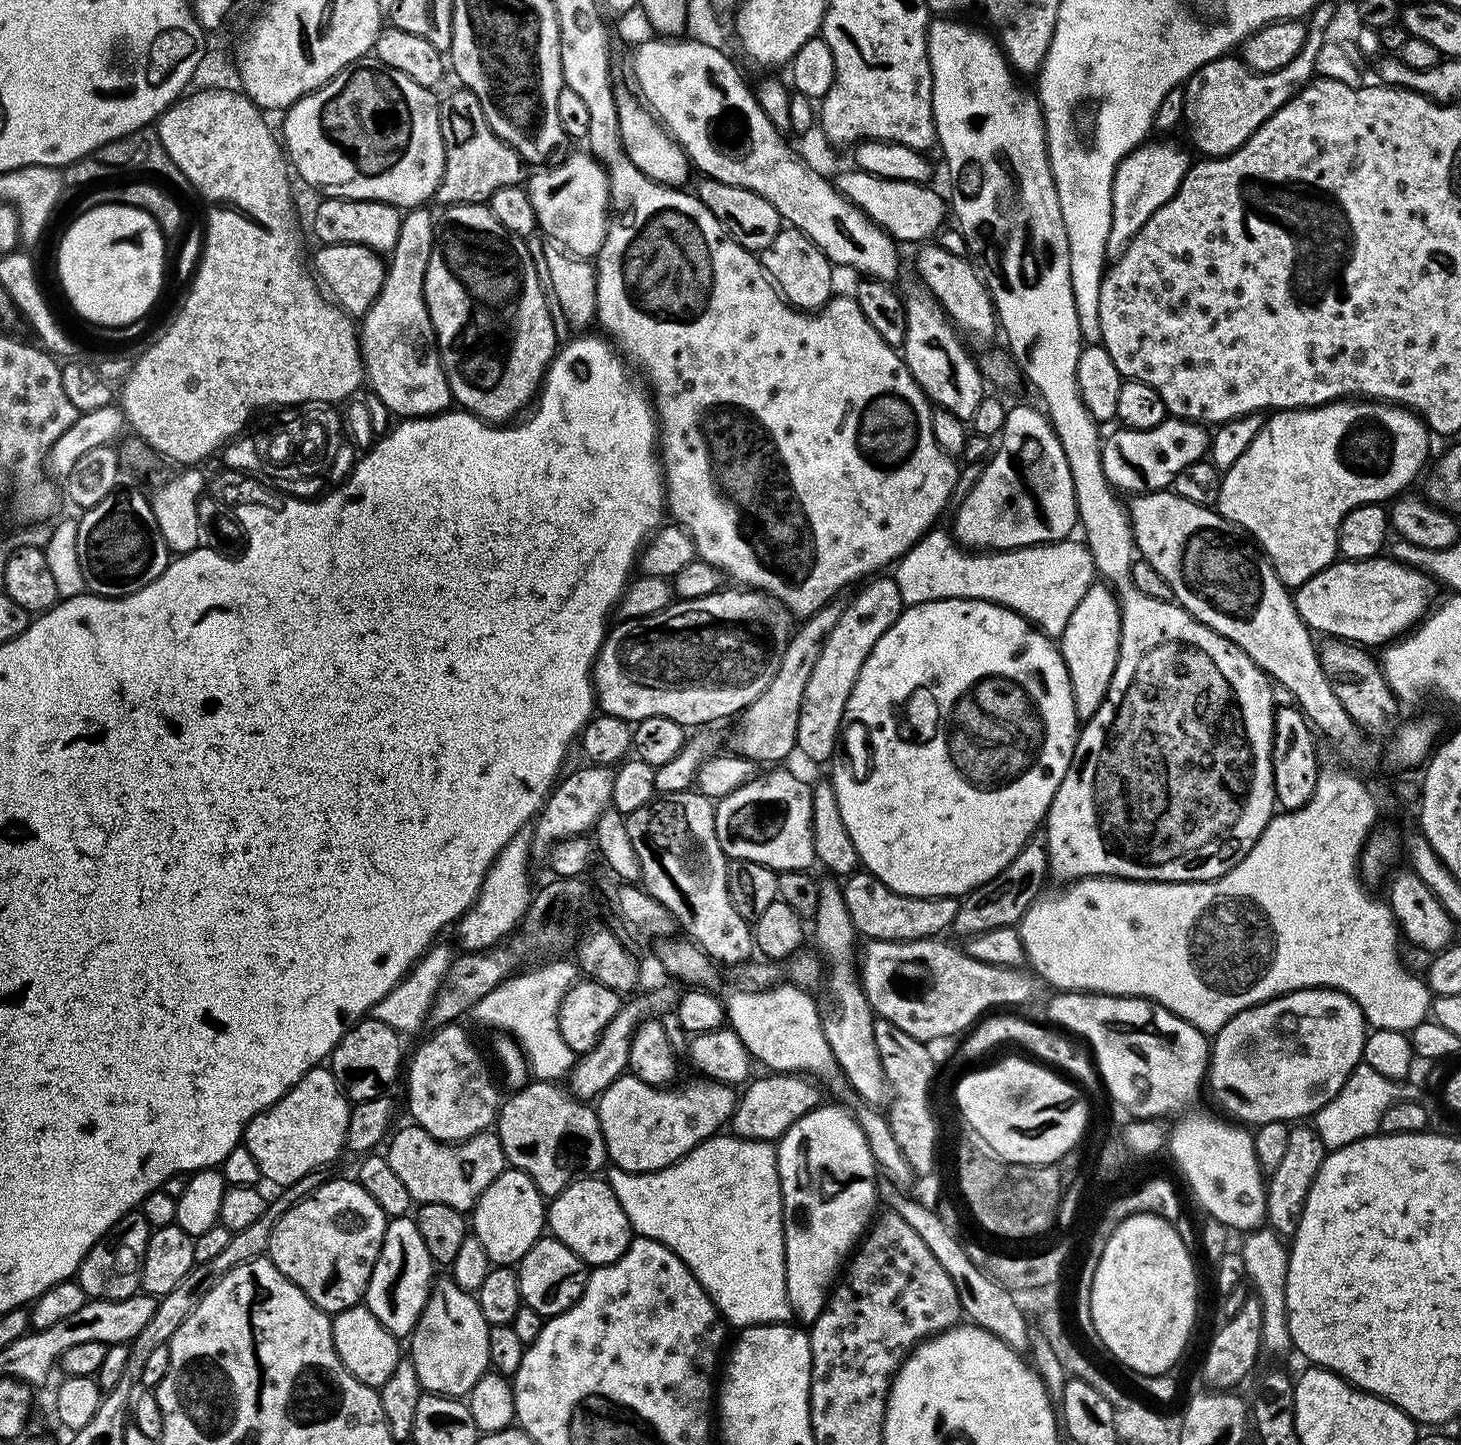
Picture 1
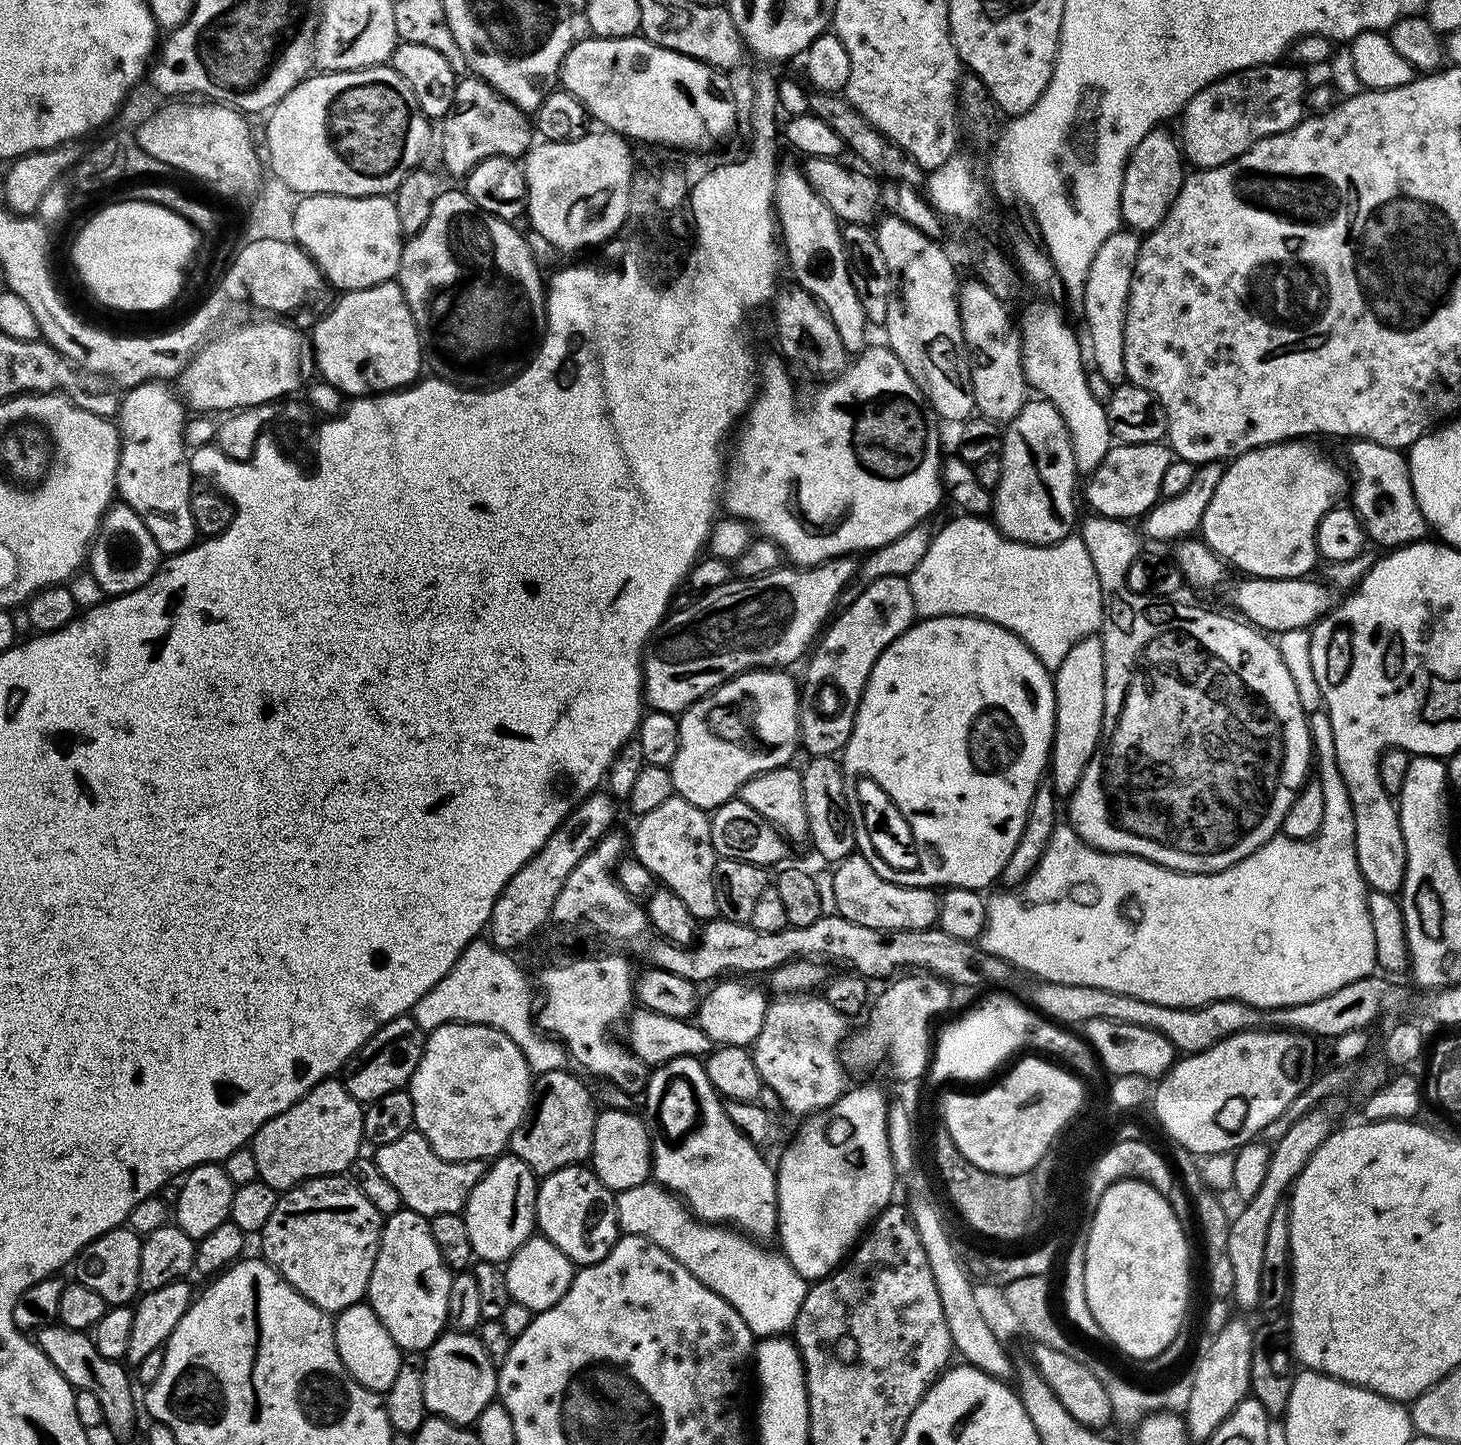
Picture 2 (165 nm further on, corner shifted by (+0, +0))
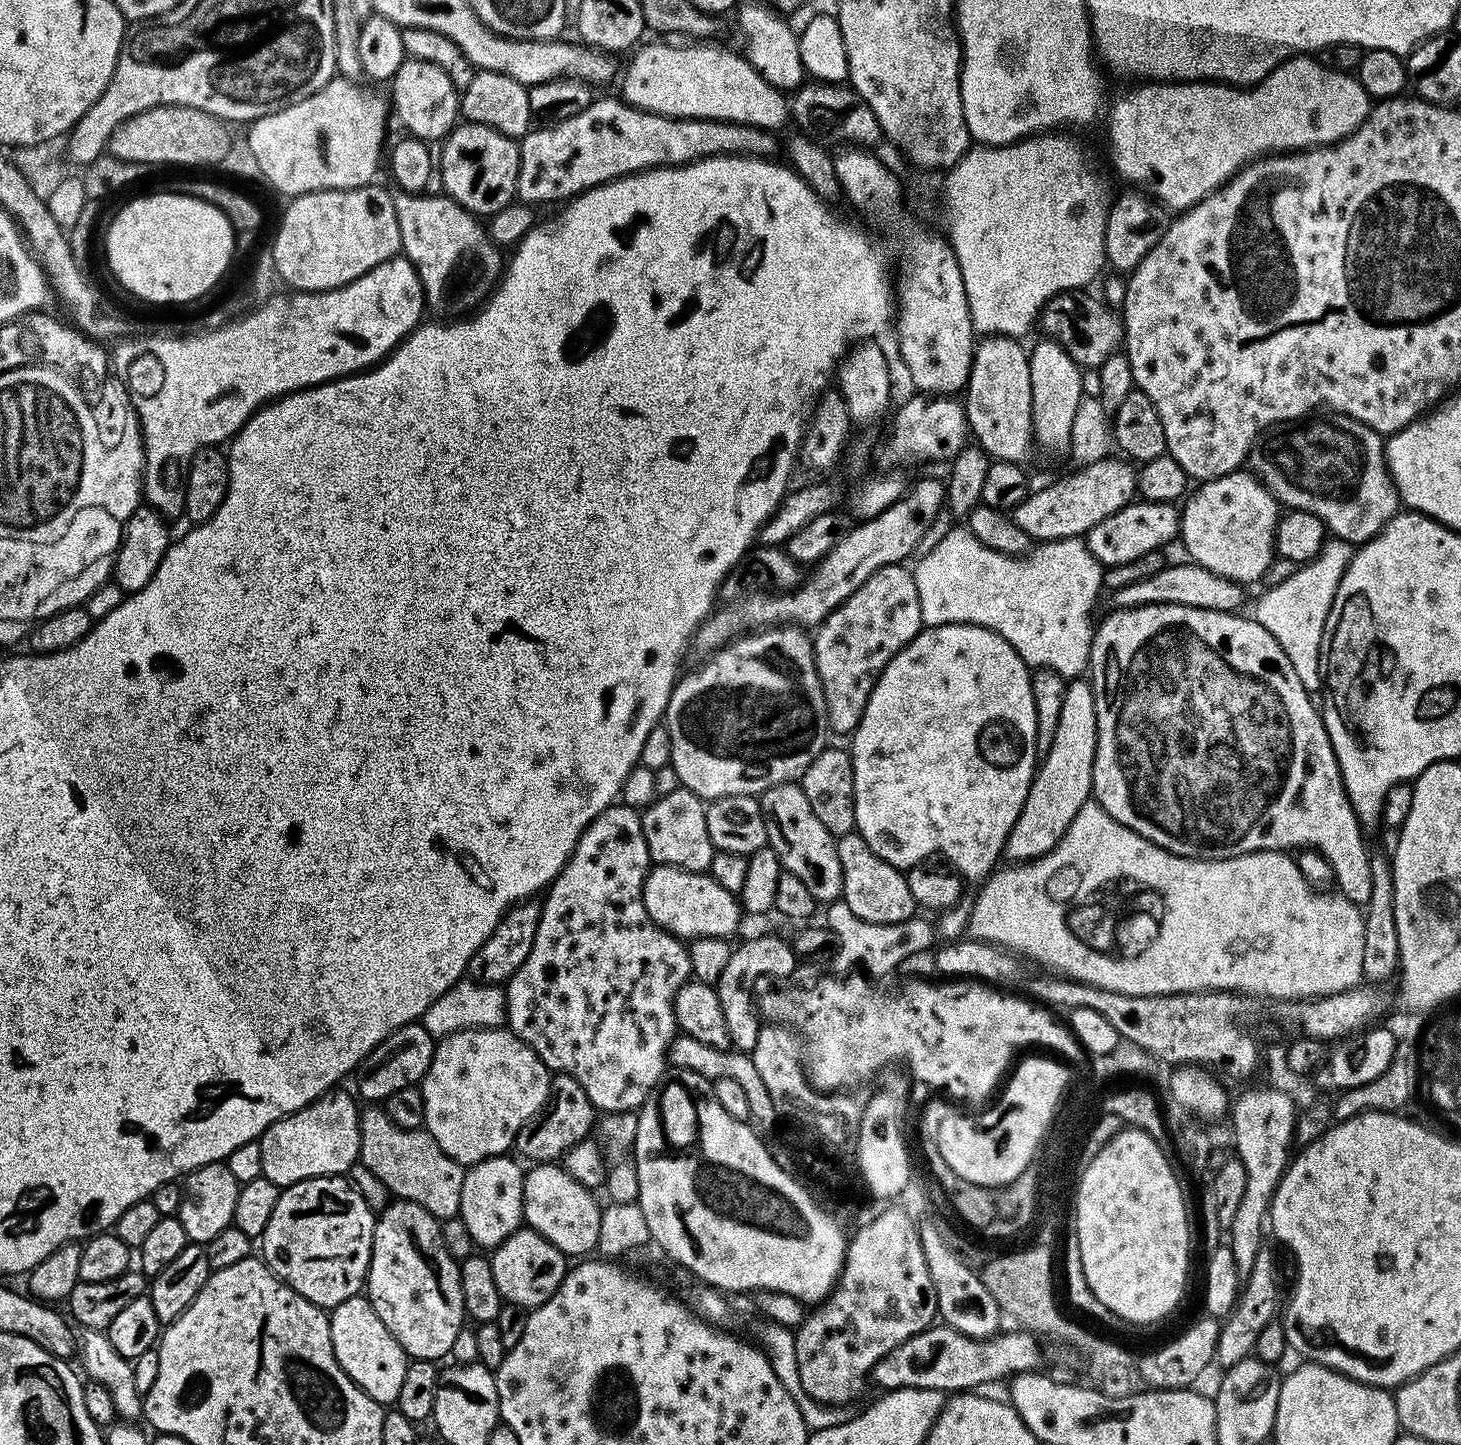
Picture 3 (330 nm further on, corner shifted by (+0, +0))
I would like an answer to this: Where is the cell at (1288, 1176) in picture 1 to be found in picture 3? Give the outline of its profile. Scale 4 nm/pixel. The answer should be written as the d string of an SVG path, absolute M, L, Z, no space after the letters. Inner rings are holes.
M1261 1246L1258 1258L1254 1258L1254 1270L1250 1270L1250 1274L1243 1281L1242 1294L1237 1296L1235 1306L1220 1326L1215 1363L1221 1364L1221 1369L1233 1368L1238 1362L1249 1359L1255 1353L1258 1334L1262 1334L1262 1330L1266 1330L1266 1326L1270 1326L1277 1319L1278 1309L1281 1307L1279 1304L1280 1276L1276 1273L1276 1256L1268 1246Z

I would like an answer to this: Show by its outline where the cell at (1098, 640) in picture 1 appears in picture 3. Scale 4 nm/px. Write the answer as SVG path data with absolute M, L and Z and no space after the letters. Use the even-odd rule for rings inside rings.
M1076 678L1068 684L1066 698L1062 698L1062 711L1058 718L1058 730L1050 754L1036 769L1032 785L1026 794L1026 802L1010 830L1004 844L1003 855L1012 862L1027 862L1044 856L1066 834L1074 814L1092 796L1094 758L1098 746L1098 722L1092 685L1087 679Z

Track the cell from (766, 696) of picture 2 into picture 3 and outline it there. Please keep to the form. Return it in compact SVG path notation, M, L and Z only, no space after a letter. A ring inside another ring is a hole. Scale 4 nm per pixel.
M773 626L753 630L733 640L731 644L724 645L701 664L704 664L701 668L696 668L693 672L688 673L685 671L677 679L676 685L672 687L662 721L670 734L671 766L674 770L678 770L681 785L689 788L694 794L698 794L701 800L711 802L727 796L759 797L760 793L765 792L770 786L799 781L800 777L804 775L806 766L810 766L810 762L814 762L814 758L818 758L818 754L829 743L828 736L830 737L828 719L826 718L826 698L822 690L822 682L818 678L809 633L799 626Z

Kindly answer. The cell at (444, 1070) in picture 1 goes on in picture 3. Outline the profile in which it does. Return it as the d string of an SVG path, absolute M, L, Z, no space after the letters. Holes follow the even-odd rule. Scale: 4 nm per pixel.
M503 1027L472 1028L469 1032L455 1032L445 1036L437 1043L430 1070L426 1070L418 1087L422 1090L422 1102L426 1102L426 1131L450 1158L471 1166L492 1156L505 1155L515 1145L516 1135L522 1126L526 1126L526 1122L534 1118L534 1114L538 1114L547 1102L552 1076L536 1051L511 1030Z

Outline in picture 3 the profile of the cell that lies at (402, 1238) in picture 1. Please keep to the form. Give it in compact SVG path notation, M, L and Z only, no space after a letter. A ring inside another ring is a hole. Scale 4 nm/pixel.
M401 1199L389 1203L376 1218L366 1295L374 1306L374 1314L382 1318L382 1326L394 1334L398 1346L402 1346L404 1353L412 1360L443 1361L443 1356L447 1357L452 1351L454 1338L458 1338L458 1334L466 1327L460 1265L446 1250L440 1225L441 1221L422 1210L422 1206Z

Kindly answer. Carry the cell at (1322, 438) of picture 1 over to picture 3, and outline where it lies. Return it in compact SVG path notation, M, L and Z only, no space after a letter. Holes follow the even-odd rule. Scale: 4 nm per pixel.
M1237 470L1217 480L1205 480L1197 488L1200 489L1196 493L1193 491L1183 501L1180 513L1179 539L1184 540L1185 550L1192 555L1189 557L1206 570L1224 576L1227 580L1235 580L1241 586L1249 586L1255 580L1257 583L1274 559L1276 523L1282 515L1281 505L1277 504L1270 490L1266 490L1266 486L1248 470Z

